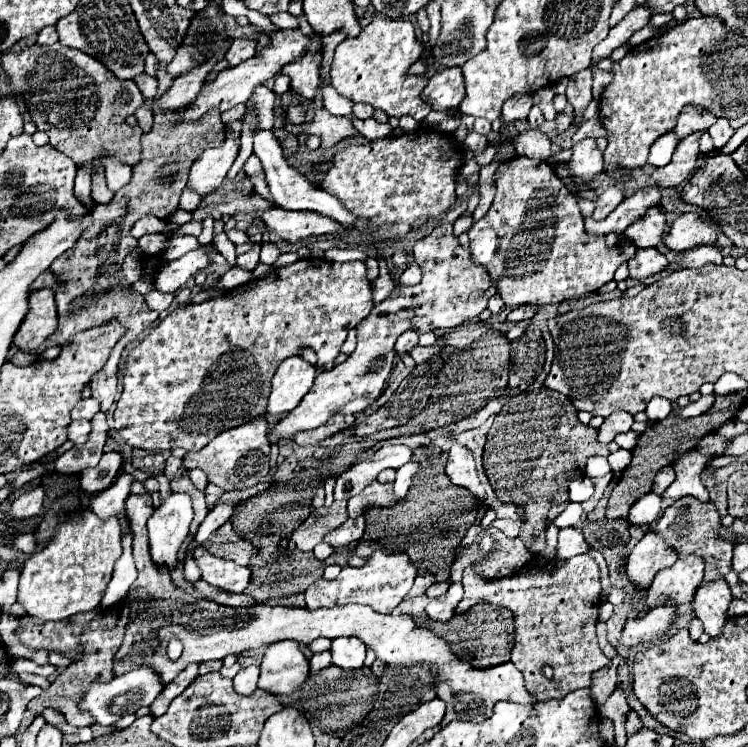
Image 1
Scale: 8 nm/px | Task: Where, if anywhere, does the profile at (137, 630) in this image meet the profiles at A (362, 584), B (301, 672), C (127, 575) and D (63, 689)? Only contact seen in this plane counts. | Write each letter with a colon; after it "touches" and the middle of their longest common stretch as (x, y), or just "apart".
A: touches (347, 604)
B: touches (284, 639)
C: touches (134, 560)
D: touches (124, 635)

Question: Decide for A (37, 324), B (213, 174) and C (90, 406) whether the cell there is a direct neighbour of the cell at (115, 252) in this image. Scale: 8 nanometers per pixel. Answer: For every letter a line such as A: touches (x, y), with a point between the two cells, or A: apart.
A: touches (57, 314)
B: touches (202, 151)
C: touches (97, 401)

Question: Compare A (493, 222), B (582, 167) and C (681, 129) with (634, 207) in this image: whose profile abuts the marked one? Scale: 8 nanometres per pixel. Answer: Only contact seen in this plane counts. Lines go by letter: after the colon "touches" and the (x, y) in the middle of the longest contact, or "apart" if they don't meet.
A: touches (589, 232)
B: apart
C: apart

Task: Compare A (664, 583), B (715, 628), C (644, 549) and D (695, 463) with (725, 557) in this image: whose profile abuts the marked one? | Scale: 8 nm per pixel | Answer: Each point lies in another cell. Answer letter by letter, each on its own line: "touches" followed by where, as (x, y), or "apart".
A: touches (702, 560)
B: touches (713, 580)
C: touches (665, 543)
D: touches (693, 497)

